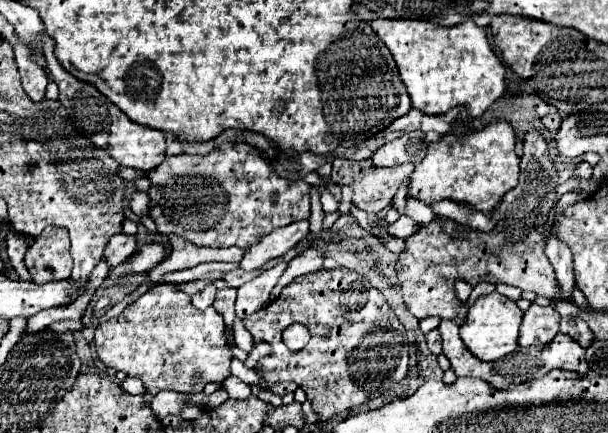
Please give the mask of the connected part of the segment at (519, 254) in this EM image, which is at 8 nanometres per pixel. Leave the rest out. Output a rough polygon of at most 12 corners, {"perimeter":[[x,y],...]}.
{"perimeter":[[545,136],[523,142],[519,184],[491,234],[431,222],[397,278],[417,318],[457,318],[457,276],[557,298],[543,252],[559,178]]}

